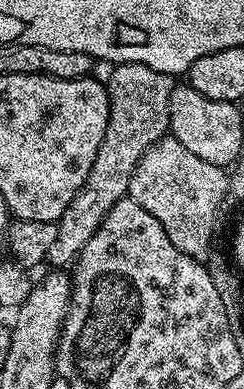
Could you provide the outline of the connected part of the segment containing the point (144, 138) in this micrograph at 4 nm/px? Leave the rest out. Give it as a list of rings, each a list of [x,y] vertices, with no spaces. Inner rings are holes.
[[[117,63],[111,71],[112,76],[106,79],[108,124],[102,145],[98,145],[98,157],[94,157],[94,165],[86,177],[84,187],[74,197],[74,201],[70,201],[56,223],[58,237],[47,257],[47,262],[56,269],[75,264],[90,237],[94,237],[102,225],[106,213],[110,213],[116,202],[129,194],[132,174],[146,149],[169,134],[168,106],[174,86],[173,76],[137,63]]]

